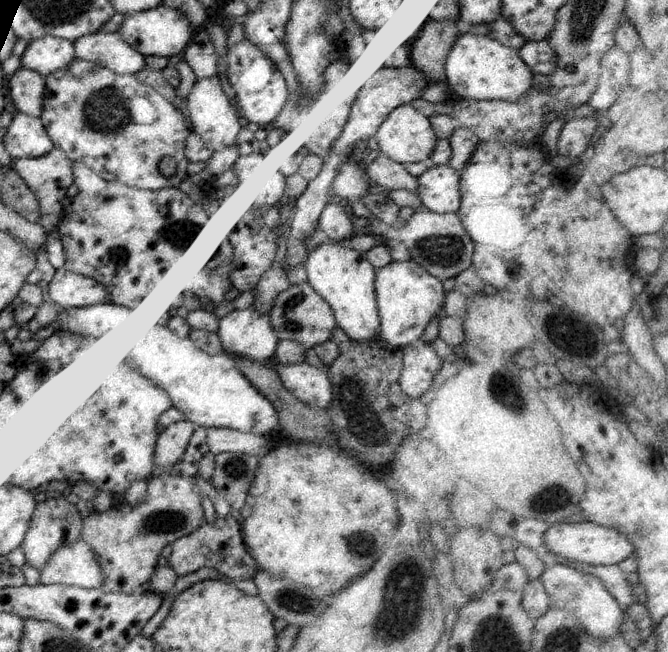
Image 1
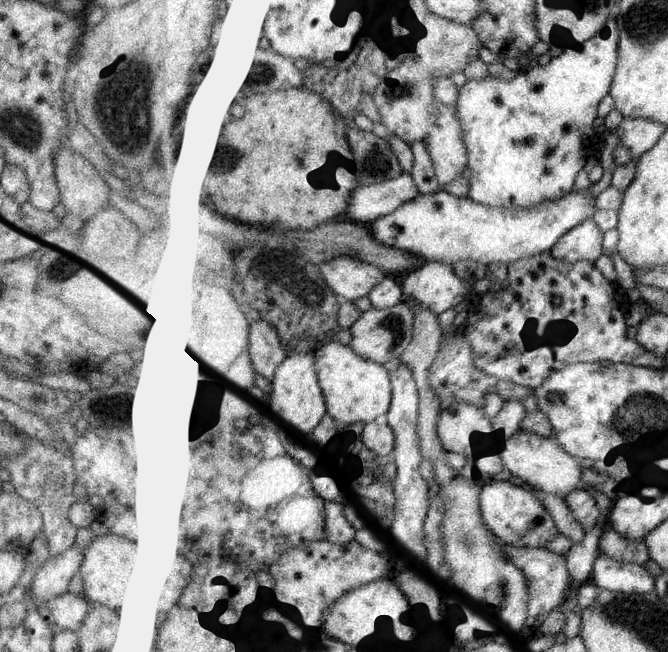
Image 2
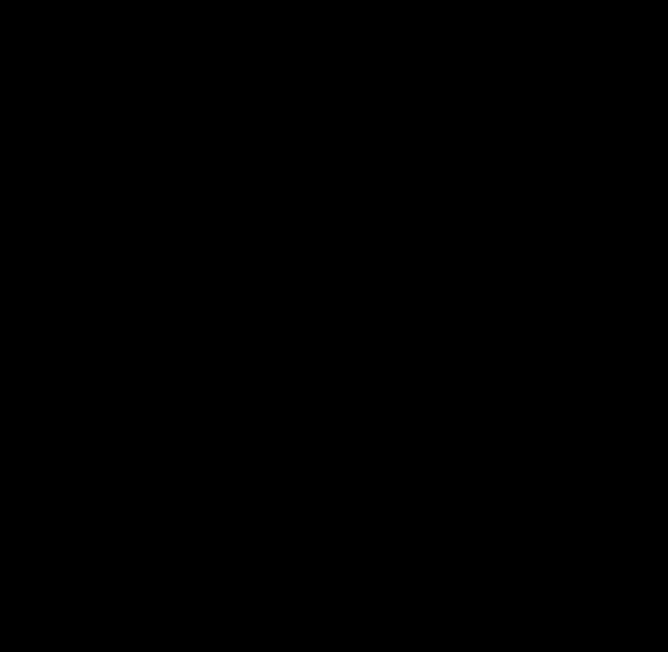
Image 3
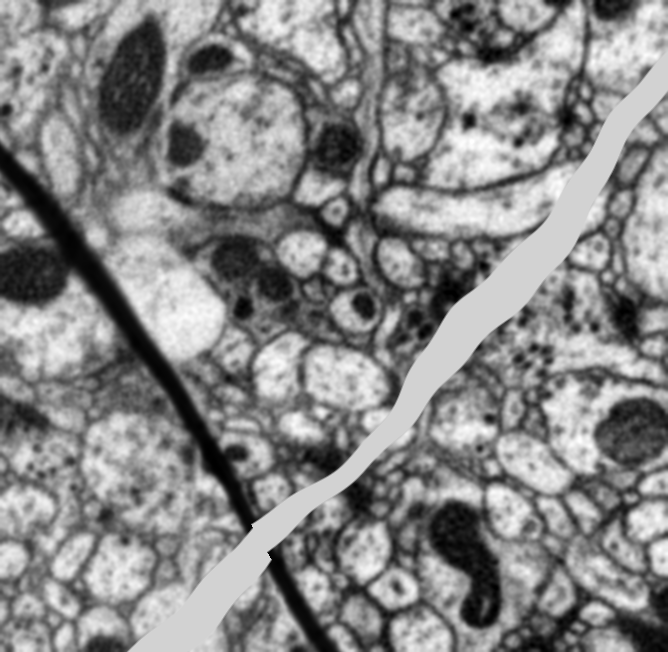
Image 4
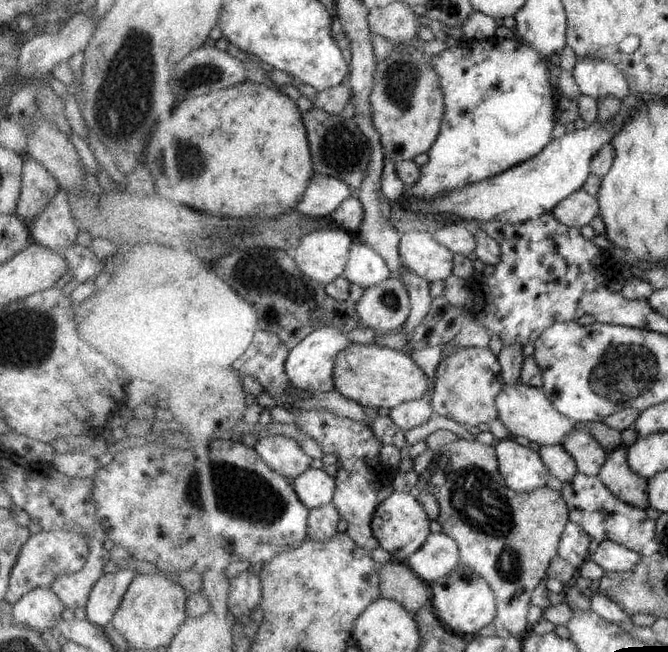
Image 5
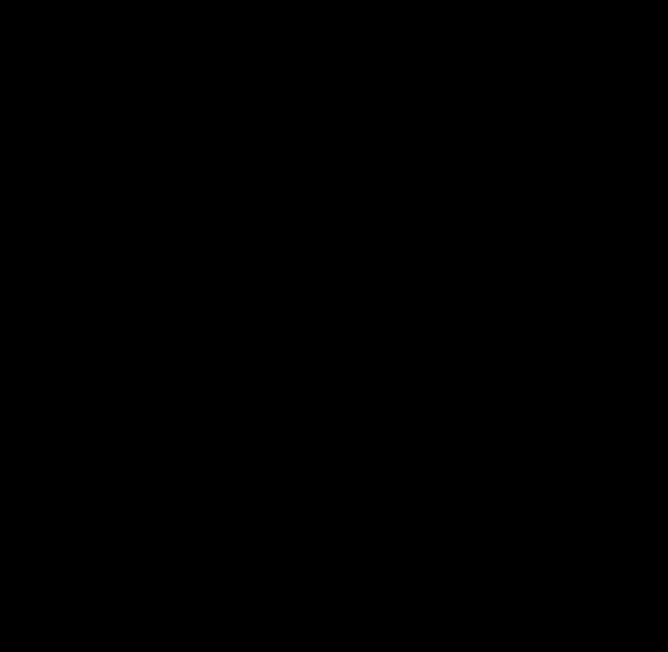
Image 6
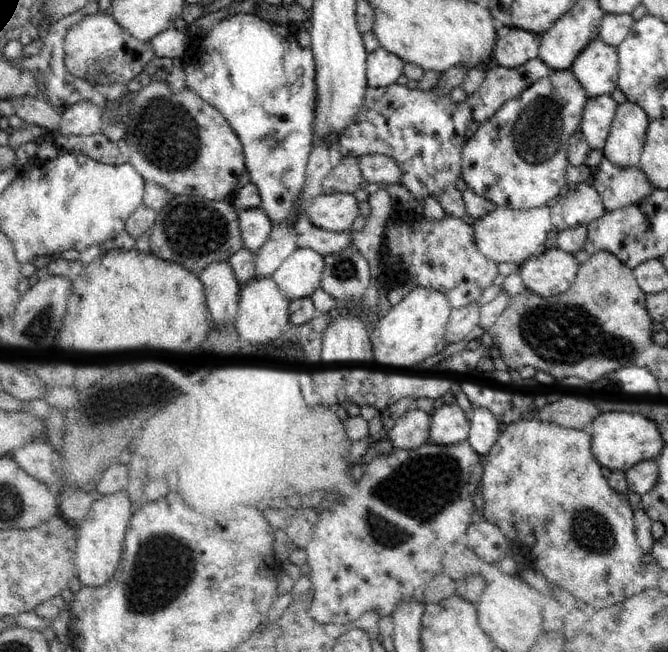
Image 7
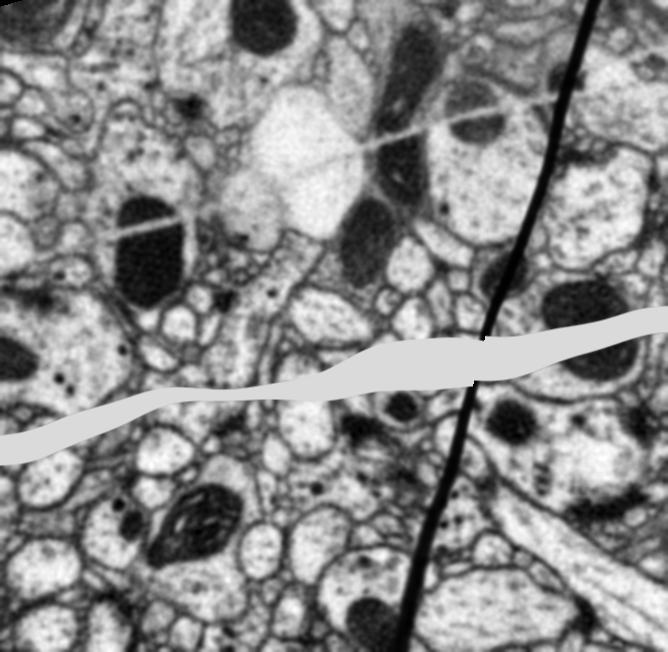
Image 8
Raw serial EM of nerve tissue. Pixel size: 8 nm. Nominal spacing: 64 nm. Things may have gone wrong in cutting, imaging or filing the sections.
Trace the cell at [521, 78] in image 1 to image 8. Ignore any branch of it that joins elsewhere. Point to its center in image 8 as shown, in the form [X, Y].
[53, 472]

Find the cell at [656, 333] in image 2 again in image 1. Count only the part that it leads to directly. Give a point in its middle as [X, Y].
[49, 176]

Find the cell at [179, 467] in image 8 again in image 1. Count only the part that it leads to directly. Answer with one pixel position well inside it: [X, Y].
[405, 135]

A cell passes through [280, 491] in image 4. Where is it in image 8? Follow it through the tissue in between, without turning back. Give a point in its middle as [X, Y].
[179, 325]

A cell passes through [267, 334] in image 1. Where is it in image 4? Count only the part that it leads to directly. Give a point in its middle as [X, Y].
[402, 265]

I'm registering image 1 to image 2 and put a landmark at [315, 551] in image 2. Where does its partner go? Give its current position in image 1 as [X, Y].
[494, 143]

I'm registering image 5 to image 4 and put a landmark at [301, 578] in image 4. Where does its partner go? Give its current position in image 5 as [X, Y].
[336, 555]

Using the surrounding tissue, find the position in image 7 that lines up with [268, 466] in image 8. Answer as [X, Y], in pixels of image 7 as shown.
[481, 317]

